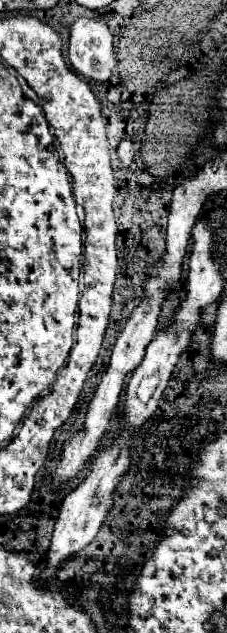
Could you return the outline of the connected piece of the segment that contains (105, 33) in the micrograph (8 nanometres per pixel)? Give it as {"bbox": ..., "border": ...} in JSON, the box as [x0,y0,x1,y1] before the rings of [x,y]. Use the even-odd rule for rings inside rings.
{"bbox":[68,19,116,81],"border":[[[76,19],[70,27],[68,59],[88,79],[108,81],[116,67],[116,39],[100,19]]]}

